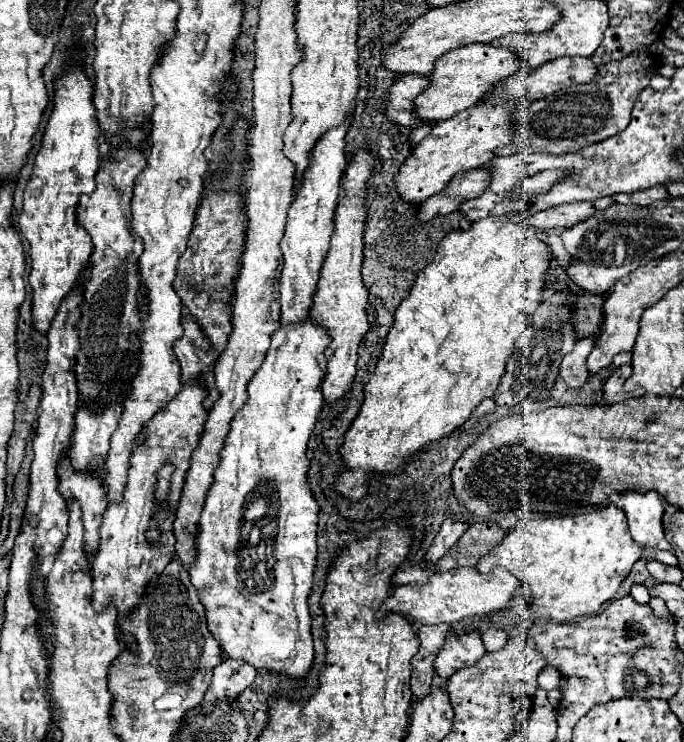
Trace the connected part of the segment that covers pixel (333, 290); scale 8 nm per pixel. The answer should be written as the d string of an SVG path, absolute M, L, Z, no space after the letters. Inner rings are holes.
M357 151L351 163L347 165L347 171L343 175L341 187L345 189L345 197L337 205L335 213L335 231L331 237L331 249L327 253L327 259L323 263L315 305L311 309L311 321L321 325L329 337L331 343L323 351L327 357L327 375L321 383L321 391L325 397L325 403L341 399L353 385L355 379L355 363L357 363L357 347L365 333L369 331L367 323L367 289L361 279L361 263L363 263L363 229L365 229L365 205L363 205L363 187L367 185L367 179L373 173L373 159L367 151Z

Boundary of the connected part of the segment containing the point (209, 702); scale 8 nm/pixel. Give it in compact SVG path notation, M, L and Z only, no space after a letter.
M233 659L223 661L221 665L215 667L213 681L201 705L205 705L207 709L213 709L217 699L227 699L227 697L235 699L255 679L255 675L257 671L251 669L247 663L233 661Z

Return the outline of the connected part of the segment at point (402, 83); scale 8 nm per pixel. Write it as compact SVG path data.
M403 75L399 77L393 87L389 87L383 103L385 115L389 121L405 125L405 127L419 127L425 121L419 121L413 115L413 99L425 89L427 77L423 75Z

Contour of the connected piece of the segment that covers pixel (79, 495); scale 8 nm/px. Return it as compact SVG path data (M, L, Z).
M63 455L57 465L59 491L67 501L77 501L83 511L85 525L85 551L89 559L99 547L99 525L103 521L103 511L107 509L107 493L103 481L95 475L81 475L81 471L71 471L69 455Z

